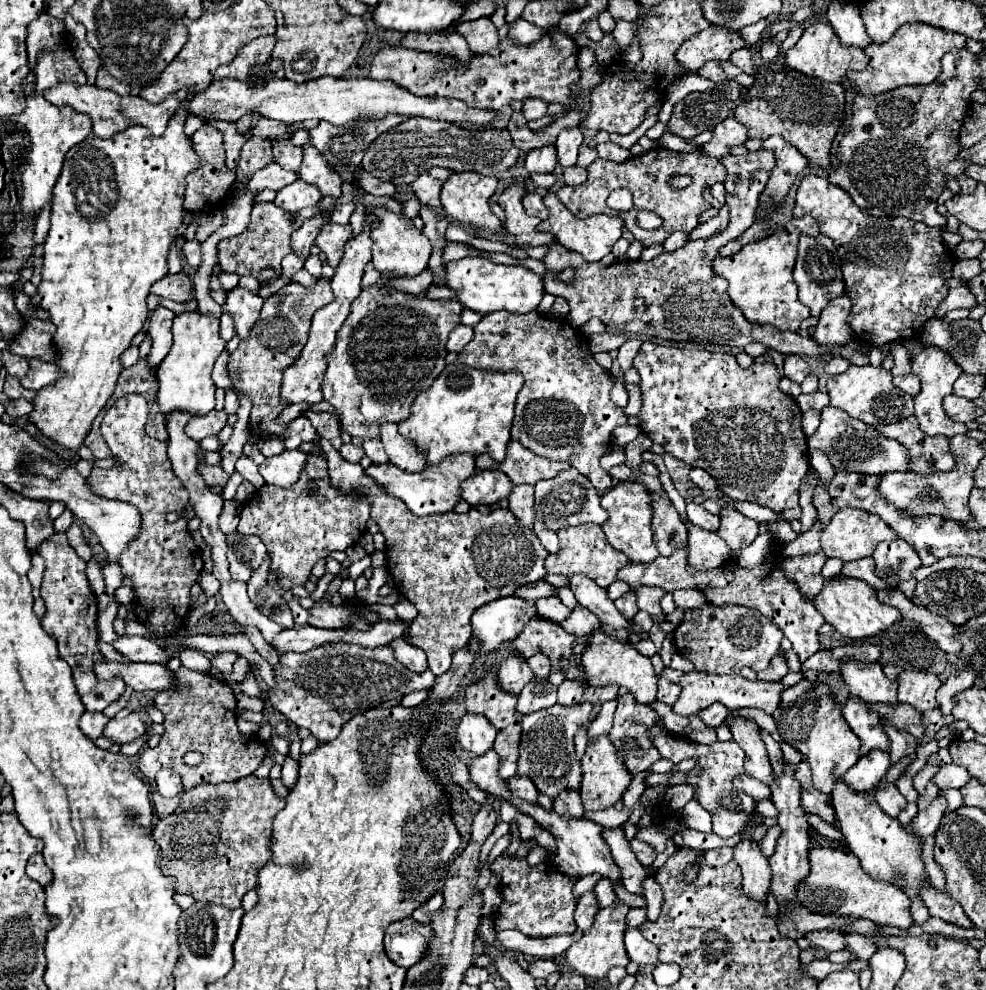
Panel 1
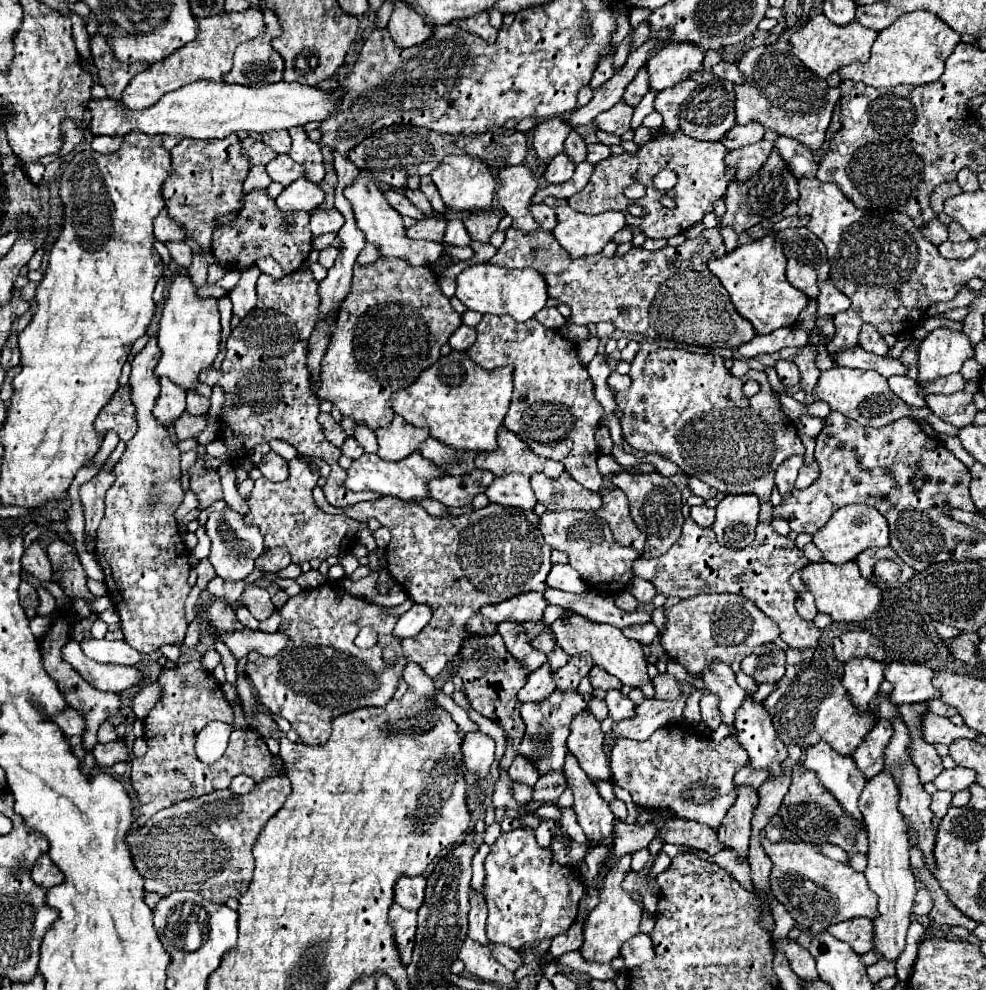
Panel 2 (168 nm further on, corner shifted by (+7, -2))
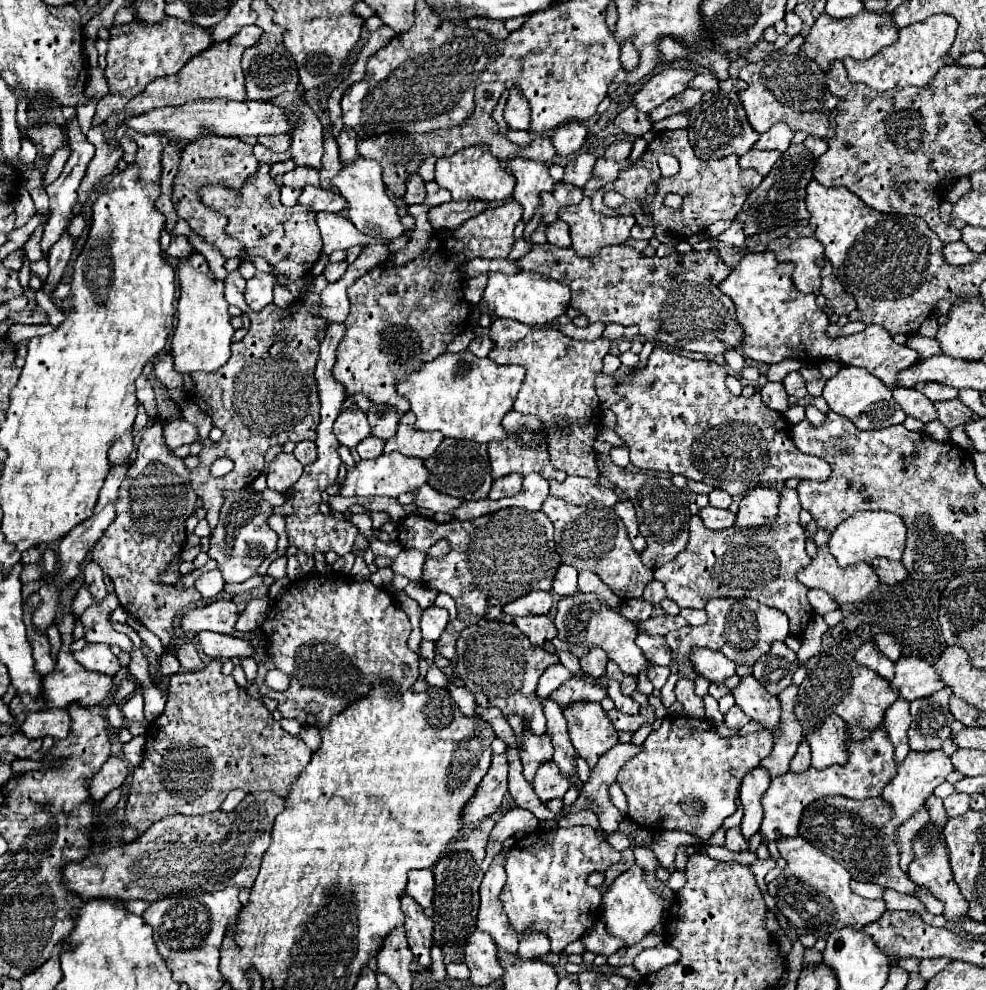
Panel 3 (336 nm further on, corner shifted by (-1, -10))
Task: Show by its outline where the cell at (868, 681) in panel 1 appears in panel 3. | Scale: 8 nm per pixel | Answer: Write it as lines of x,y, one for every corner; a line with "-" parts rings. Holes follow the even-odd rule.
932,822
924,824
916,832
916,836
912,838
912,854
914,854
914,860
912,860
910,868
908,868
910,880
926,886
936,898
940,898
946,904
946,910
944,910
944,918
946,920
960,920
960,918
964,918
966,910
968,910
968,902
966,902
966,898
962,898
962,892
958,890
958,884
952,878
946,846
940,840
940,834
932,830

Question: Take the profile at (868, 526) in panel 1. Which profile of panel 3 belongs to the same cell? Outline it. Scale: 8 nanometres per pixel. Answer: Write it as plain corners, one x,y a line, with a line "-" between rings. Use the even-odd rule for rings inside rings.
858,512
844,520
828,542
828,552
836,558
838,566
852,566
858,562
872,562
874,558
900,560
906,540
904,520
890,512

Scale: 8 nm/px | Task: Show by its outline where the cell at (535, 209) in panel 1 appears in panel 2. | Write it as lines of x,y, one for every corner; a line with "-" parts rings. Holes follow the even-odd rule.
534,204
530,208
530,212
532,212
534,220
540,224
542,230
554,230
554,226
556,226
556,212
554,212
554,208
550,208
546,204

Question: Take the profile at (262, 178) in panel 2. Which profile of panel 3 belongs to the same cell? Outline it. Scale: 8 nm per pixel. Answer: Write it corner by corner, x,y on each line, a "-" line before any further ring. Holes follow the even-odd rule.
288,160
288,162
282,162
282,164
274,164
274,166
270,168
270,176
274,178
274,182
276,182
278,186
282,186
282,176
284,176
284,172
288,172
288,170
292,170
292,168
296,168
294,160

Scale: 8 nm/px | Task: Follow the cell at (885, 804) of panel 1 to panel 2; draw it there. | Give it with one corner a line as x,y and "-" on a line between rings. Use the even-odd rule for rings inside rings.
882,770
878,776
870,778
860,794
858,806
866,824
868,832
868,866
866,866
866,880
868,886
878,894
878,918
874,920
874,938
876,938
876,952
880,952
882,960
896,960
904,950
906,932
910,926
910,910
914,904
914,876
910,874
910,856
908,856
908,838
906,838
906,824
902,814
898,814
898,784
888,770

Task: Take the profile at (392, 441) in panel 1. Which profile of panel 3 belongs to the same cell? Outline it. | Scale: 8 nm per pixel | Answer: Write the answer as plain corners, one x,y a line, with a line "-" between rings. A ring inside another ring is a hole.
406,412
400,418
398,430
394,434
394,438
390,438
384,446
384,454
390,452
400,452
404,456
414,456
414,458
428,458
436,452
436,448
442,442
442,434
438,432
420,432
414,428
414,414

